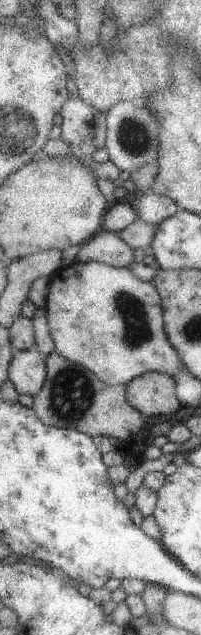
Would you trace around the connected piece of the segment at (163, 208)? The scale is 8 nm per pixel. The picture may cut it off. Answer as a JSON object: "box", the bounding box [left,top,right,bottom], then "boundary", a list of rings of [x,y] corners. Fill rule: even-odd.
{"box":[134,192,181,226],"boundary":[[[154,192],[139,193],[134,202],[137,212],[141,214],[139,218],[147,224],[157,226],[165,220],[172,218],[179,212],[181,206],[170,198]],[[141,195],[141,196],[138,196]]]}

